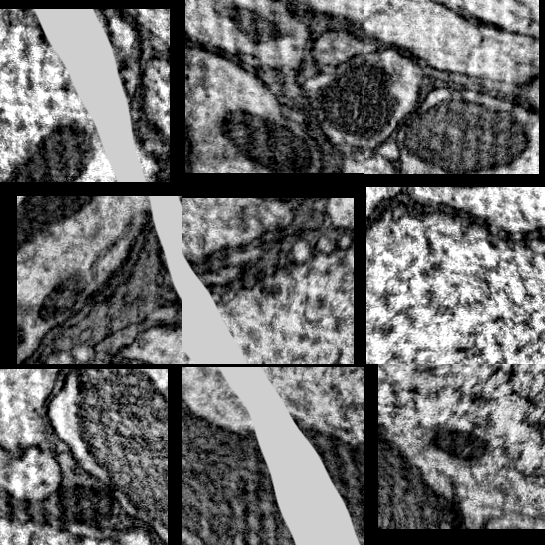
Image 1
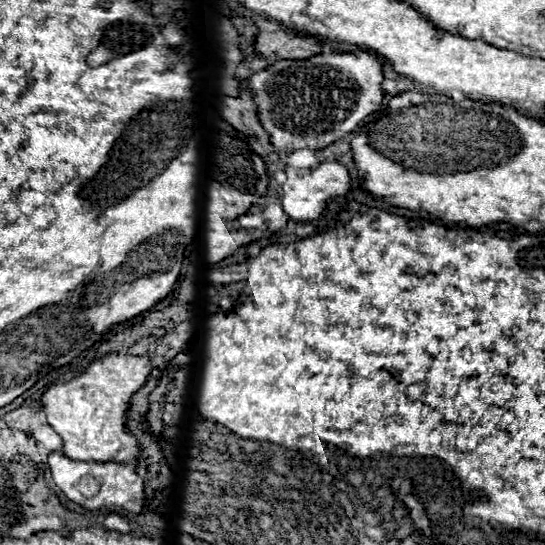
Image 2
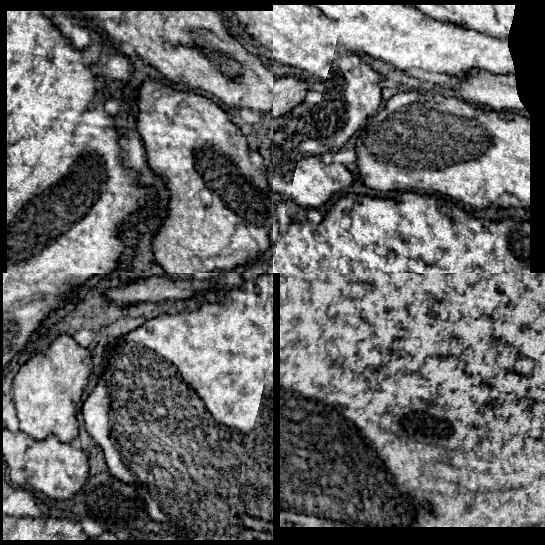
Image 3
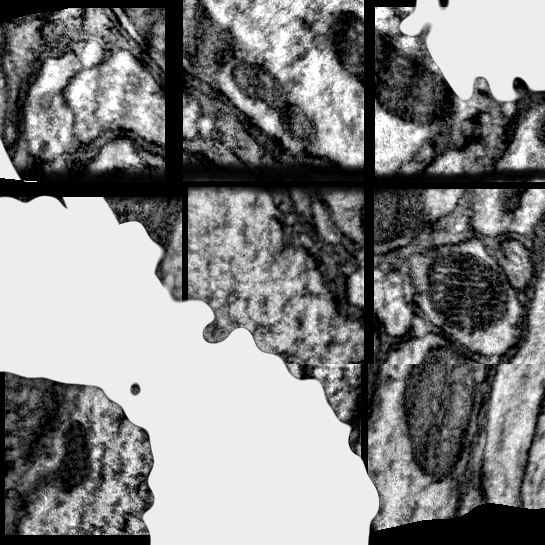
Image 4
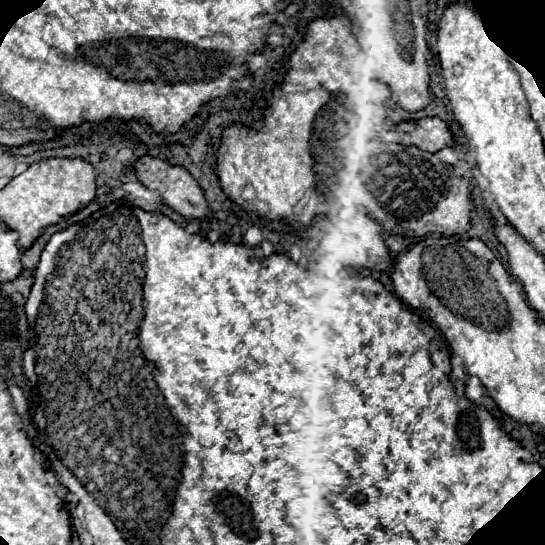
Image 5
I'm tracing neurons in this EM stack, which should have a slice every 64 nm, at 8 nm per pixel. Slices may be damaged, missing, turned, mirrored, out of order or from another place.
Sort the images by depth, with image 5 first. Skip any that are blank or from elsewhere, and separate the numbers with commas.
5, 3, 1, 4, 2

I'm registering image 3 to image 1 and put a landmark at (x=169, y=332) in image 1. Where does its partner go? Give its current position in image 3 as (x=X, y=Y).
(x=177, y=322)

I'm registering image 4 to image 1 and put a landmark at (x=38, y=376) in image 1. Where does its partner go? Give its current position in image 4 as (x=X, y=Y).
(x=156, y=118)

